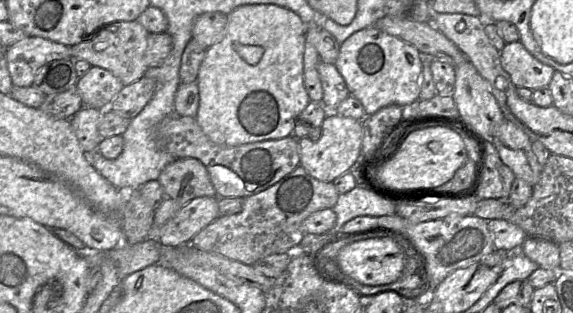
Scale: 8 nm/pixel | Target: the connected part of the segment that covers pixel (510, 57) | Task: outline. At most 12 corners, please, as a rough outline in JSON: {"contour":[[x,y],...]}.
{"contour":[[518,40],[500,51],[516,87],[548,87],[555,70]]}

